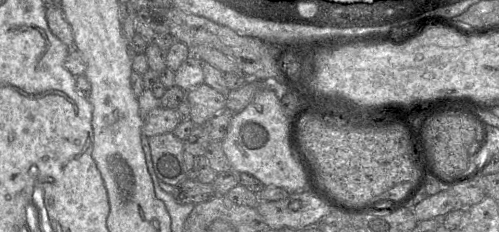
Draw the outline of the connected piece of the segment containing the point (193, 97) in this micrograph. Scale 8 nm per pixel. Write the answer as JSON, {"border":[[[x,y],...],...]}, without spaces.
{"border":[[[206,83],[186,92],[186,100],[190,105],[190,117],[197,126],[203,126],[226,107],[226,96]]]}

